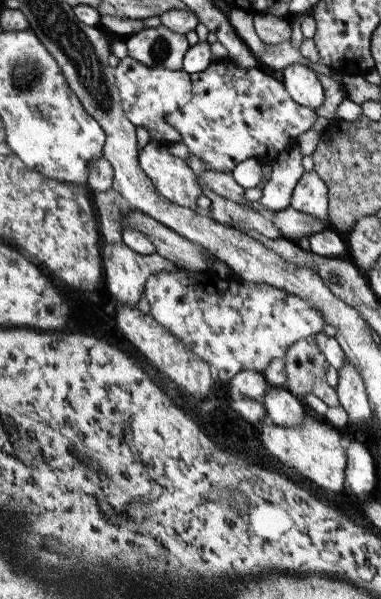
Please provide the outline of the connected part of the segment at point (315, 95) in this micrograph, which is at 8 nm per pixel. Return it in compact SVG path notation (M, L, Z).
M289 64L282 69L281 82L290 97L303 107L316 110L323 103L322 83L311 65Z

